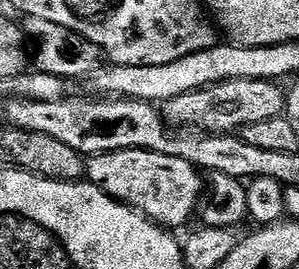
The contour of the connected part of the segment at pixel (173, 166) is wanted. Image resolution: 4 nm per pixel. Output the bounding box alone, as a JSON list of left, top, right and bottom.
[85,149,205,231]

